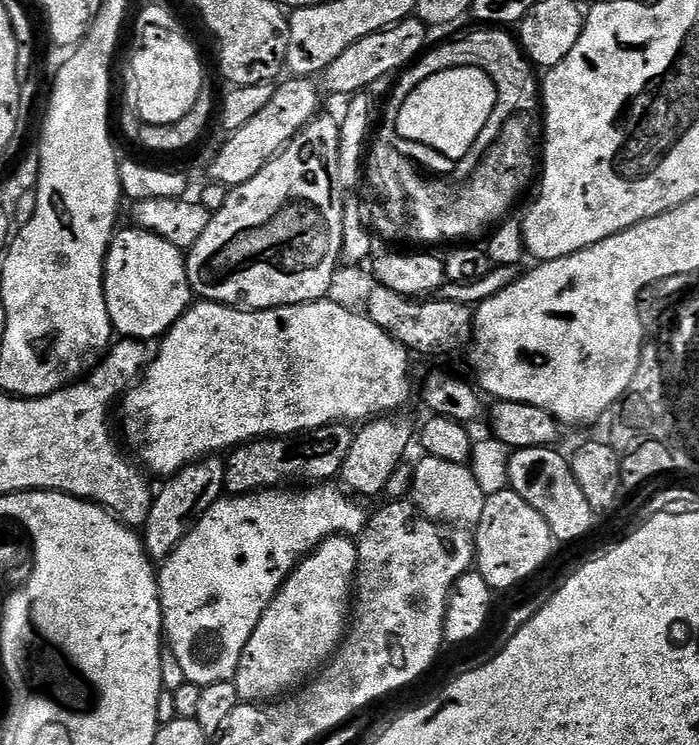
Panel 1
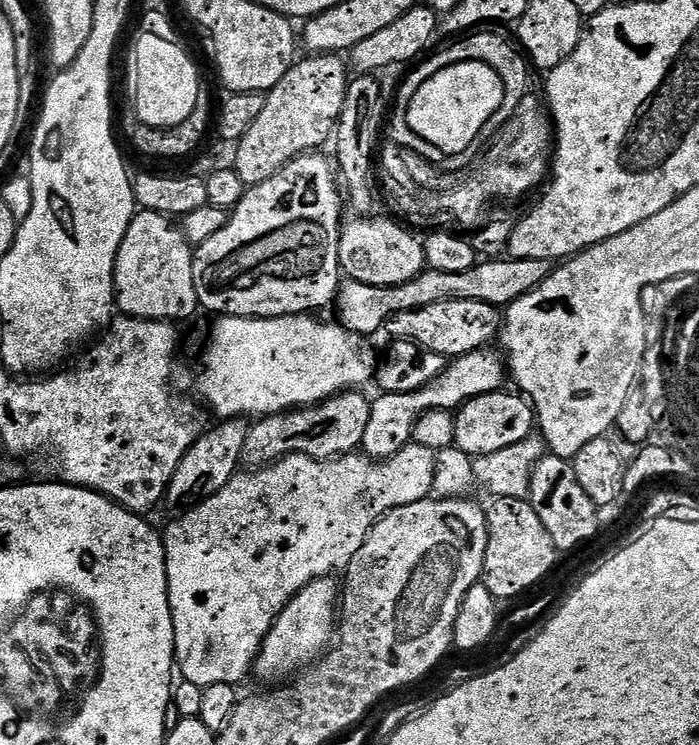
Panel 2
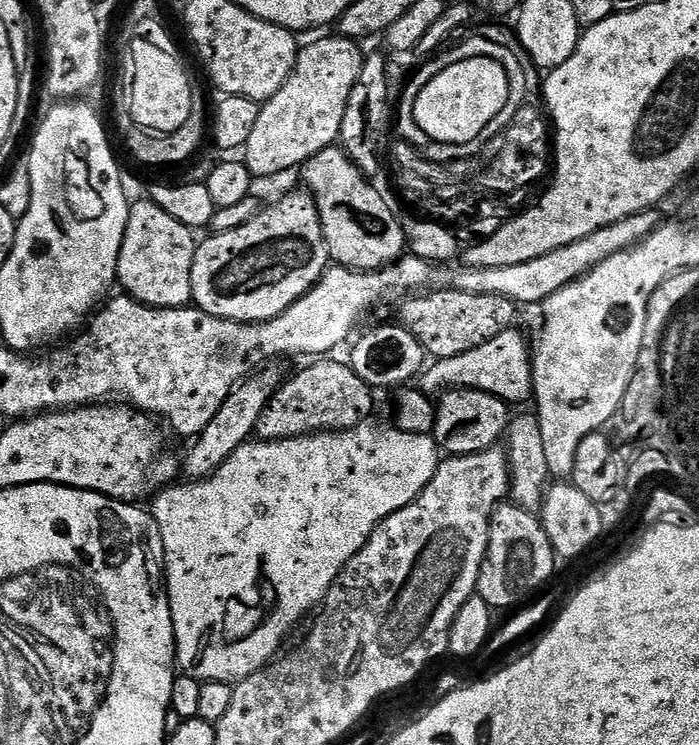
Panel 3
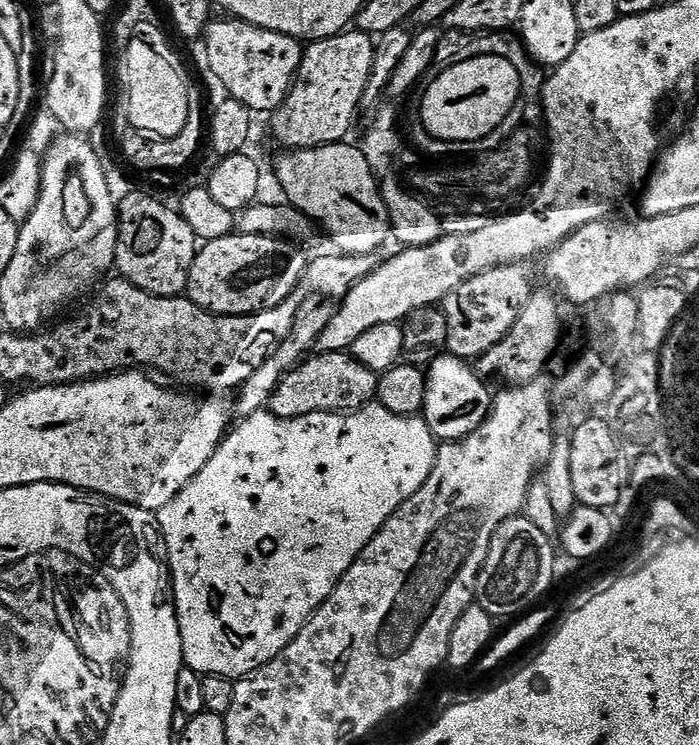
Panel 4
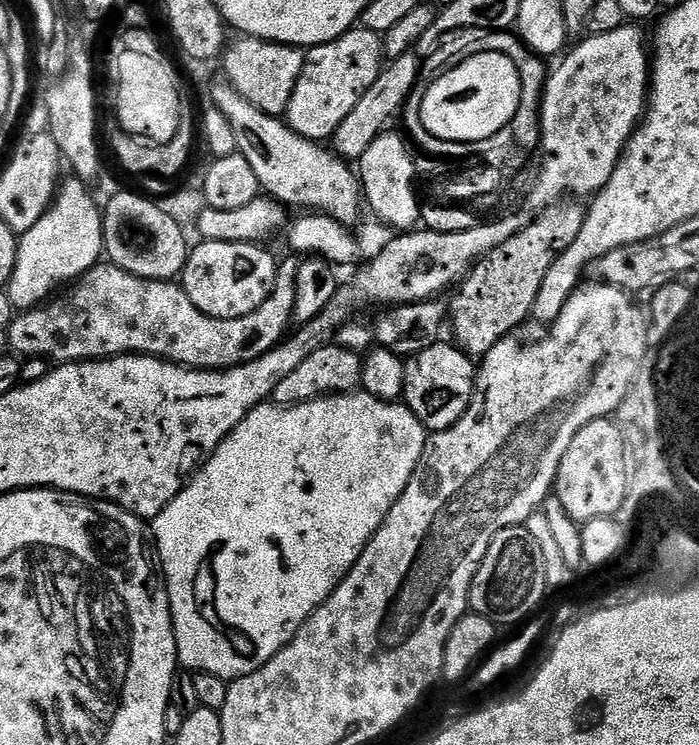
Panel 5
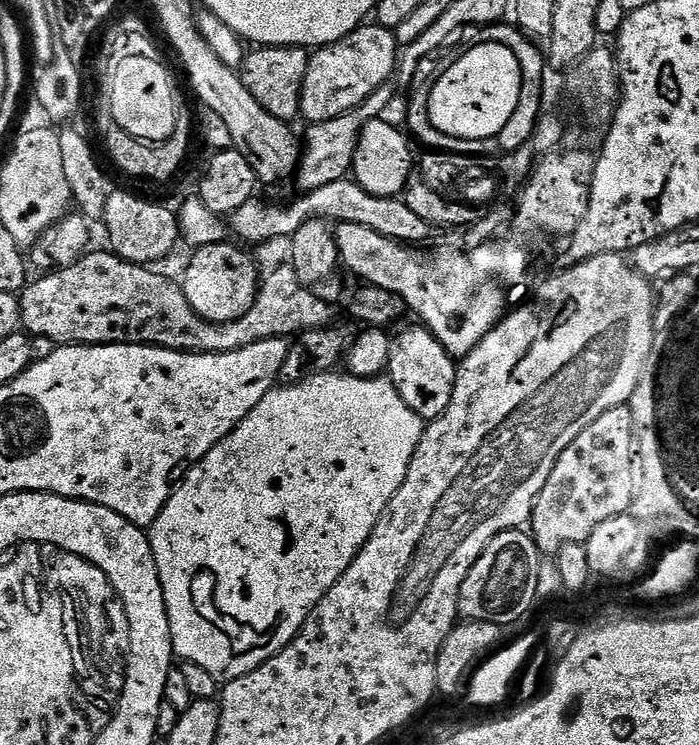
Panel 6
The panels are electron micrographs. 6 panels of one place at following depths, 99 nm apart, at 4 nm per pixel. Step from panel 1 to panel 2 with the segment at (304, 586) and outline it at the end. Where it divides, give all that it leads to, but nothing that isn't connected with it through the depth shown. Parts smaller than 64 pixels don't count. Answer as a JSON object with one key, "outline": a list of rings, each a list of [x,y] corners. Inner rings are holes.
{"outline":[[[325,578],[312,580],[278,614],[276,621],[272,623],[263,641],[260,650],[254,659],[254,672],[257,672],[264,680],[272,680],[275,676],[287,677],[297,670],[303,669],[309,662],[315,661],[333,643],[334,629],[338,624],[338,584],[335,579]]]}

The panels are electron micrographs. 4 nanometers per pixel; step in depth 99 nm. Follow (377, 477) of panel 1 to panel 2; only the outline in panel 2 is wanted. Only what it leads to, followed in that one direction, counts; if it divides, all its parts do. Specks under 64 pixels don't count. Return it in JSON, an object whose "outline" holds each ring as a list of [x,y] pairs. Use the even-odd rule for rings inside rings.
{"outline":[[[485,346],[470,354],[451,357],[440,376],[422,385],[420,389],[410,393],[385,392],[377,395],[378,398],[372,400],[370,418],[366,422],[366,430],[360,442],[363,455],[370,460],[388,460],[389,457],[398,454],[398,450],[412,443],[414,422],[423,412],[452,412],[470,398],[501,391],[505,387],[504,380],[506,384],[506,361],[503,355],[495,347]]]}

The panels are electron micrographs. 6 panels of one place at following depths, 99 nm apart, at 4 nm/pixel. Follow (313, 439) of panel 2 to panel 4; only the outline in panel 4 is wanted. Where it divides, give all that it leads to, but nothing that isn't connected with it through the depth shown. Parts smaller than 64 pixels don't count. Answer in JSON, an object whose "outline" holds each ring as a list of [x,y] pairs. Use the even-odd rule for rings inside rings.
{"outline":[[[316,352],[301,360],[298,367],[287,372],[274,394],[268,399],[267,411],[273,412],[278,418],[302,418],[315,412],[351,412],[373,403],[376,399],[377,373],[362,365],[348,352]]]}

